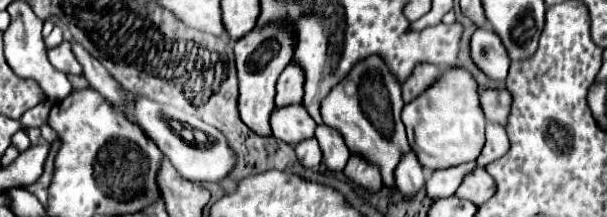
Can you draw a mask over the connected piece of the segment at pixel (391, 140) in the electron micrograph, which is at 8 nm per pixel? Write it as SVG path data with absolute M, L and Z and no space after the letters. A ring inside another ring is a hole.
M370 55L356 63L350 69L350 73L336 87L330 89L330 93L320 103L320 115L326 125L338 127L338 131L342 131L342 137L346 139L350 153L366 155L366 159L372 159L372 163L380 163L384 185L392 187L394 167L398 165L400 155L410 149L404 133L404 123L400 119L402 107L404 101L400 95L396 75L378 55ZM350 81L354 81L354 95L346 93L346 85Z

